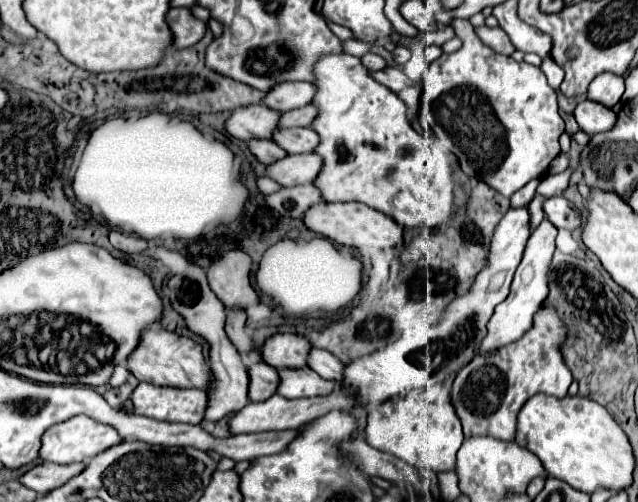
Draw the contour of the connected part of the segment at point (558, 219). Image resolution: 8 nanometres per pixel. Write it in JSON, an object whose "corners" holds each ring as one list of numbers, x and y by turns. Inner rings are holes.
{"corners":[[549,197,543,201,543,211,547,219,557,227,557,229,577,229,581,225,581,215,577,207,567,201,565,197]]}

